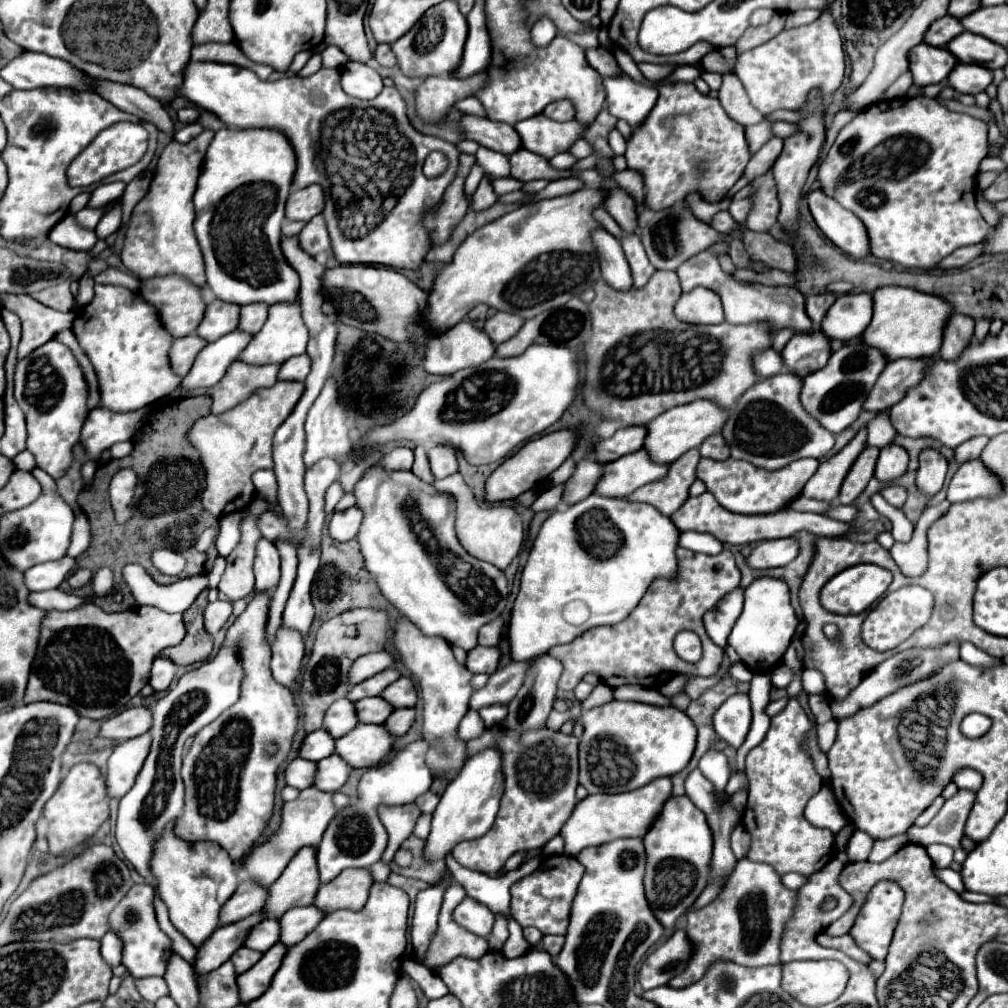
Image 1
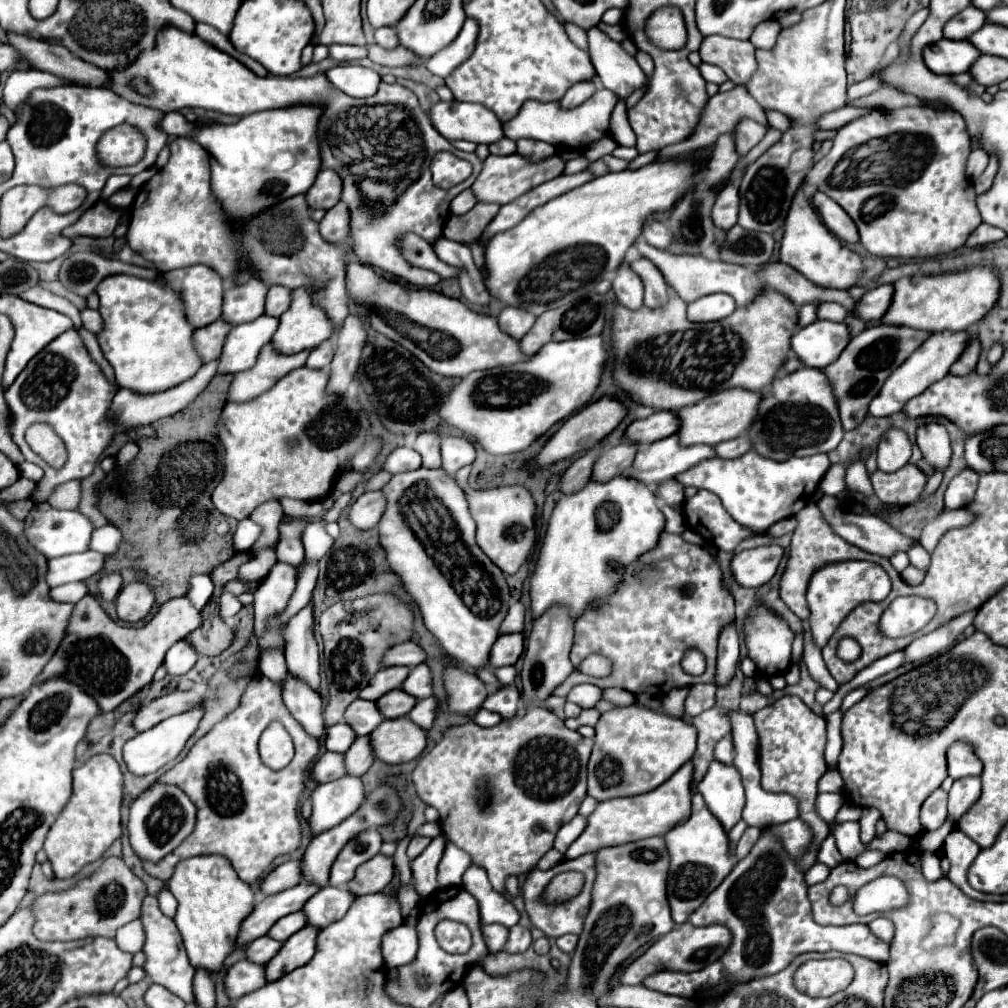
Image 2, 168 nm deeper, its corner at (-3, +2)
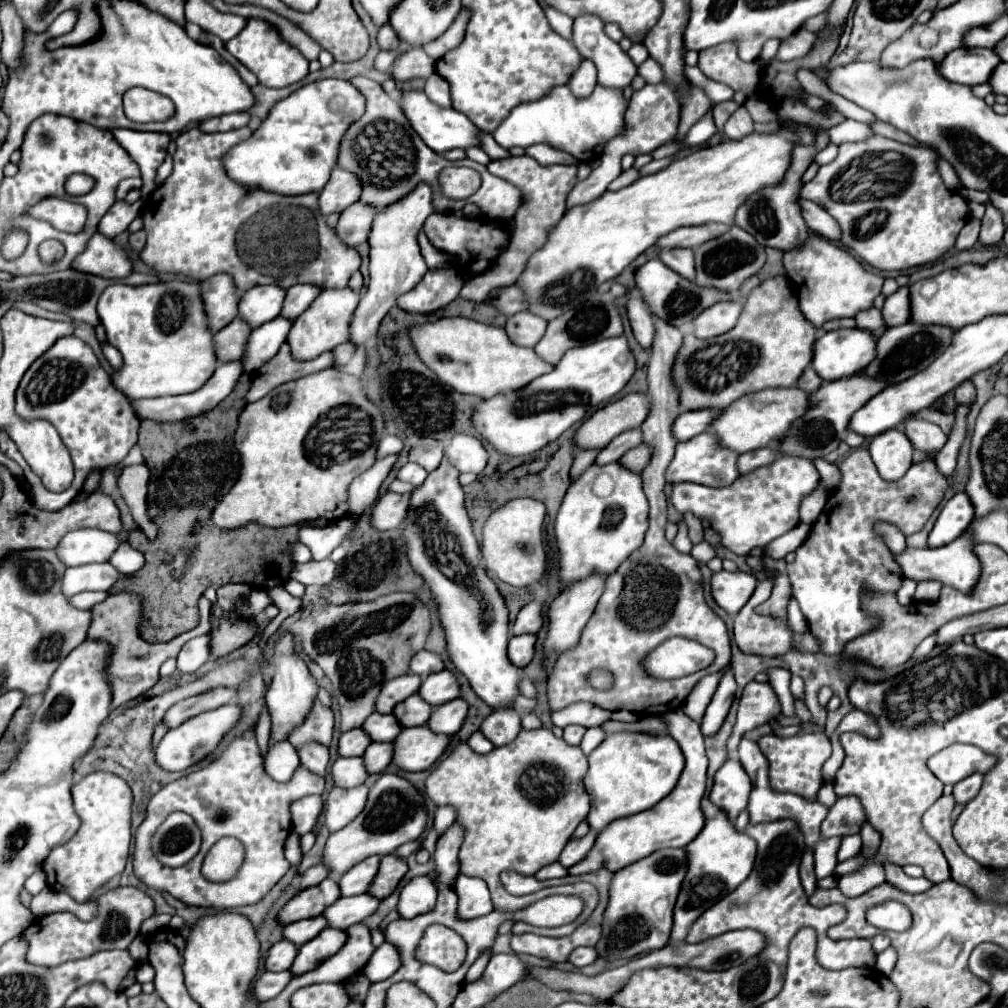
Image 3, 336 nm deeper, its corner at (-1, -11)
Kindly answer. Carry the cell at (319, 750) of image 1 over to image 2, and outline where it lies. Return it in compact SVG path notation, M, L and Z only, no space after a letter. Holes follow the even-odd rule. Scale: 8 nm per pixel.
M338 723L334 727L328 727L326 731L326 749L346 753L354 743L354 739L356 739L354 729L348 723Z

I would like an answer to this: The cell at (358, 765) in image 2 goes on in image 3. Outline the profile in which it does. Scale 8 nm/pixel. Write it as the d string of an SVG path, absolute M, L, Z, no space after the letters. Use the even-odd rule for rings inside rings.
M372 742L366 750L364 766L368 774L380 774L392 760L392 744L390 742Z

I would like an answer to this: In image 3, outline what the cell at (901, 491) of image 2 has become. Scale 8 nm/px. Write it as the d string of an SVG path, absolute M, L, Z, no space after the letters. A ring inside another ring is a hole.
M856 450L838 468L842 472L840 486L828 496L828 502L826 502L822 514L818 516L816 524L812 526L812 532L810 532L812 536L796 550L796 560L792 564L788 564L792 596L800 604L800 610L808 622L808 630L820 642L822 654L828 654L828 656L840 654L846 642L850 642L858 634L872 630L878 624L872 616L868 616L860 610L860 590L864 586L878 590L878 592L896 592L900 588L902 570L900 570L900 566L896 566L896 562L892 562L894 560L892 552L886 548L882 538L878 538L874 534L874 530L872 530L874 522L876 520L890 522L890 524L898 526L906 536L910 536L926 524L926 520L930 518L934 508L942 500L944 490L948 486L948 480L942 474L938 474L932 458L926 458L924 462L914 464L896 482L884 482L880 478L868 450Z

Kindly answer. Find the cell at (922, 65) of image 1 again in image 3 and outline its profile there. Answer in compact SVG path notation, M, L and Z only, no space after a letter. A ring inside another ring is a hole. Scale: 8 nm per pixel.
M960 48L960 50L952 50L944 58L944 62L940 62L938 72L942 78L950 82L976 86L976 84L988 82L992 70L998 64L1000 64L1000 58L994 54L994 50Z

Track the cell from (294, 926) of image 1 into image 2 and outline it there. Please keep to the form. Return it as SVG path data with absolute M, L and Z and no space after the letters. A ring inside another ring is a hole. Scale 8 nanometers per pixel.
M322 887L318 895L314 895L306 905L304 913L308 917L308 925L324 929L326 925L342 919L350 909L352 901L356 899L354 893L340 887Z

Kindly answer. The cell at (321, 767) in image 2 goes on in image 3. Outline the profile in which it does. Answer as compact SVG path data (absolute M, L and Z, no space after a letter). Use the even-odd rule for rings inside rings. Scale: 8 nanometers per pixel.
M338 758L330 768L330 776L332 776L334 786L354 788L354 786L364 784L368 772L364 768L362 758Z

